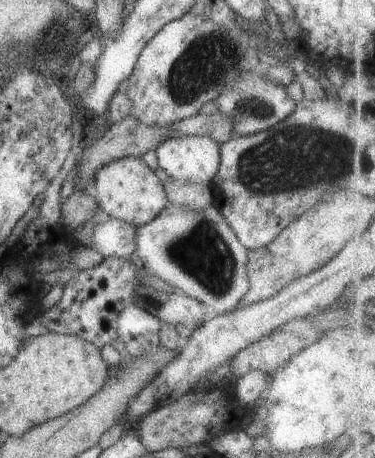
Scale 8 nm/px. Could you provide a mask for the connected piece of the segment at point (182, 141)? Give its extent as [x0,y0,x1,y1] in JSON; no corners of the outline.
[154,136,219,185]

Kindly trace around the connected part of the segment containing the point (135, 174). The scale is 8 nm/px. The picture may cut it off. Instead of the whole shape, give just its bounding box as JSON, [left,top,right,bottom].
[93,156,169,226]

